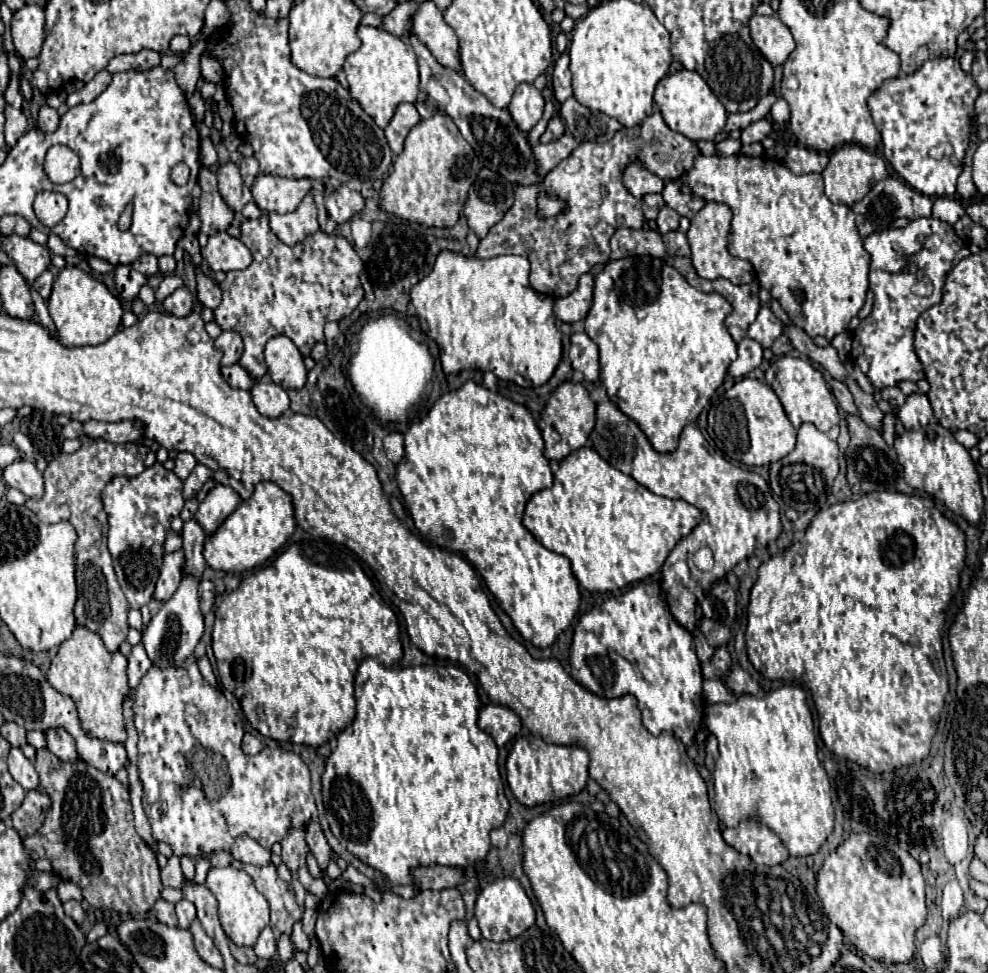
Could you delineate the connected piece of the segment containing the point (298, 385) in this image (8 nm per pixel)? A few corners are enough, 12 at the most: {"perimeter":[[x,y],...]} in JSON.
{"perimeter":[[278,335],[266,343],[268,375],[302,389],[306,367],[296,345]]}

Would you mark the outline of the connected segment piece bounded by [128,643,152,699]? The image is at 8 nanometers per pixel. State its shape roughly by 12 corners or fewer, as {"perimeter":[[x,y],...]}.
{"perimeter":[[142,643],[128,657],[130,699],[152,667]]}

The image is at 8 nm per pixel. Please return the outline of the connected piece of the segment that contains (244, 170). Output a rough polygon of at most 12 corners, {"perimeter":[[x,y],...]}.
{"perimeter":[[244,157],[240,163],[242,181],[250,187],[260,173],[254,157]]}

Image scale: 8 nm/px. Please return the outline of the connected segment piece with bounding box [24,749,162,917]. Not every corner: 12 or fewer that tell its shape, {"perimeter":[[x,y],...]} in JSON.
{"perimeter":[[38,751],[52,805],[24,839],[92,907],[146,915],[162,881],[129,790]]}

